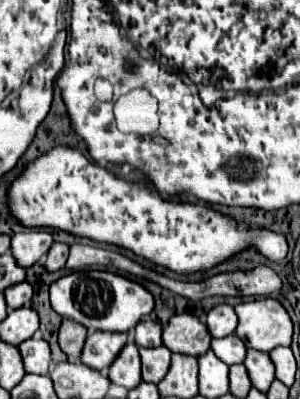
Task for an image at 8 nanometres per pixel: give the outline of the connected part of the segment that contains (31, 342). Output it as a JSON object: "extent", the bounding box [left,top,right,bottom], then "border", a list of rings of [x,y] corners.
{"extent":[19,336,51,374],"border":[[[41,336],[29,338],[23,344],[19,344],[19,350],[23,356],[25,372],[31,372],[31,374],[47,374],[49,372],[51,348],[49,348],[47,340],[43,340]]]}

